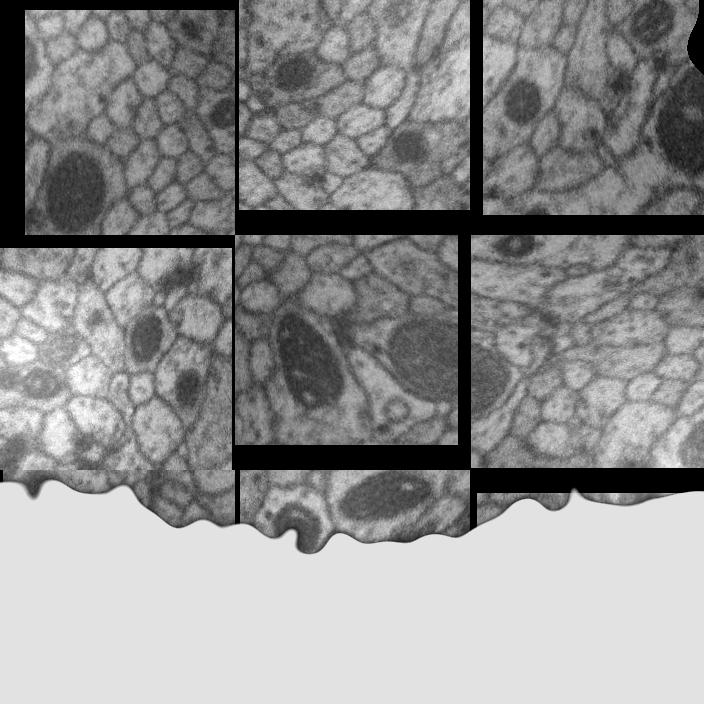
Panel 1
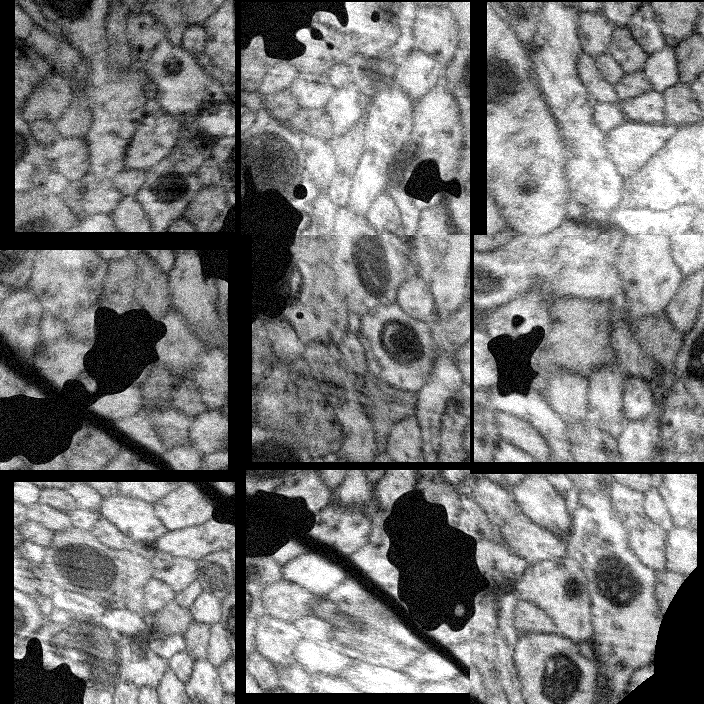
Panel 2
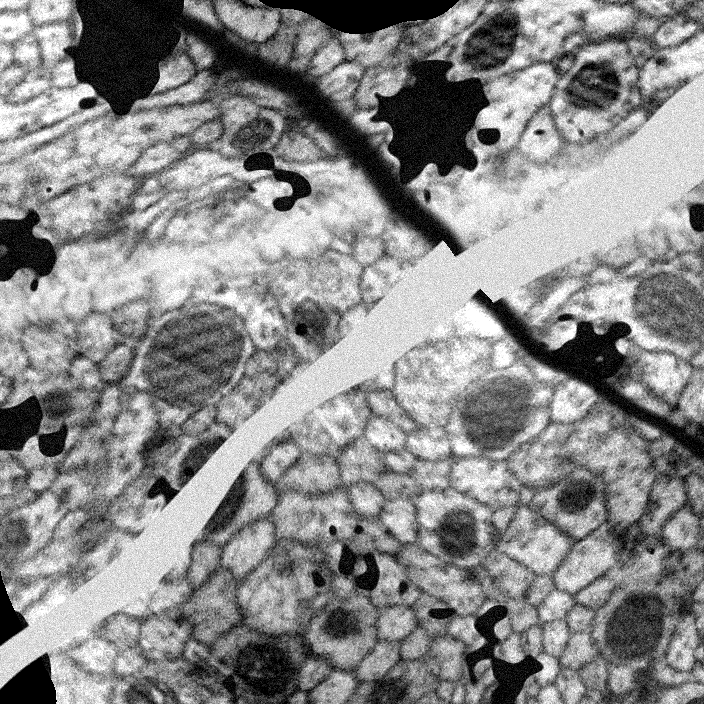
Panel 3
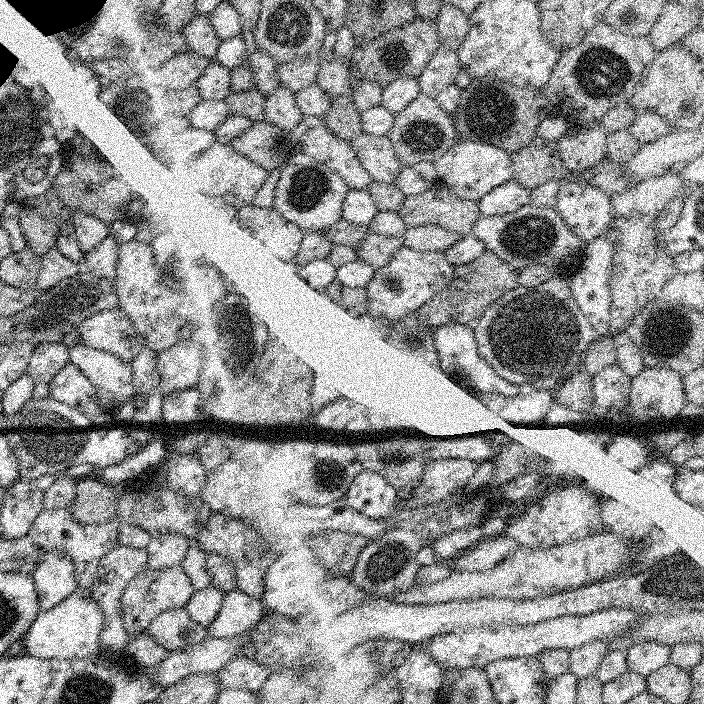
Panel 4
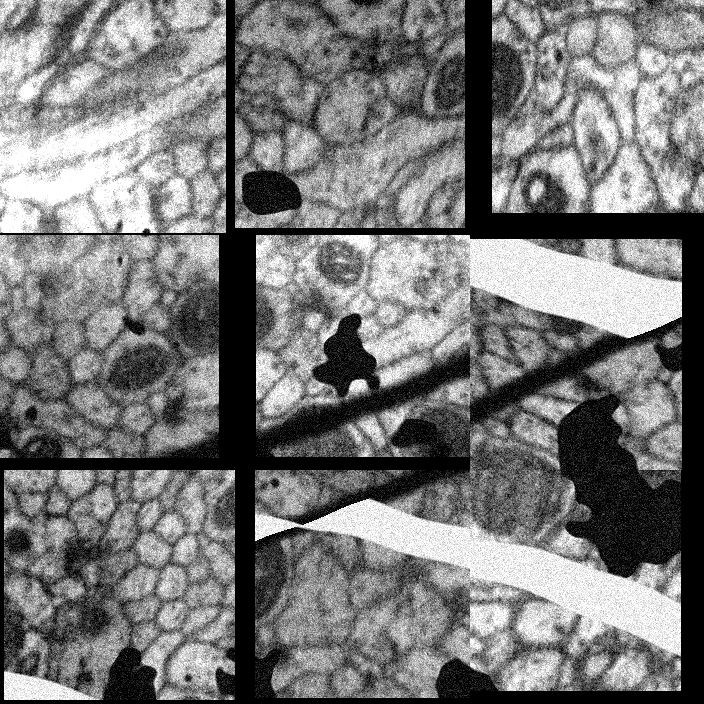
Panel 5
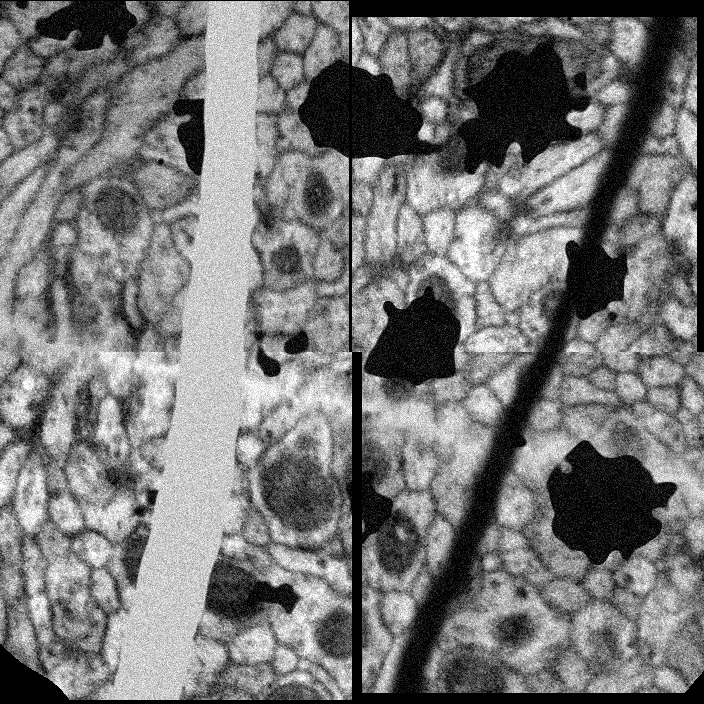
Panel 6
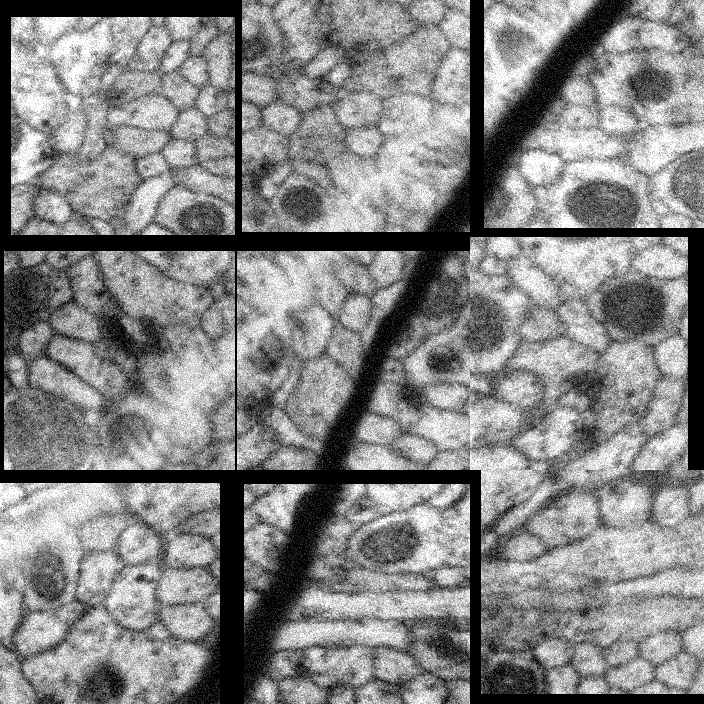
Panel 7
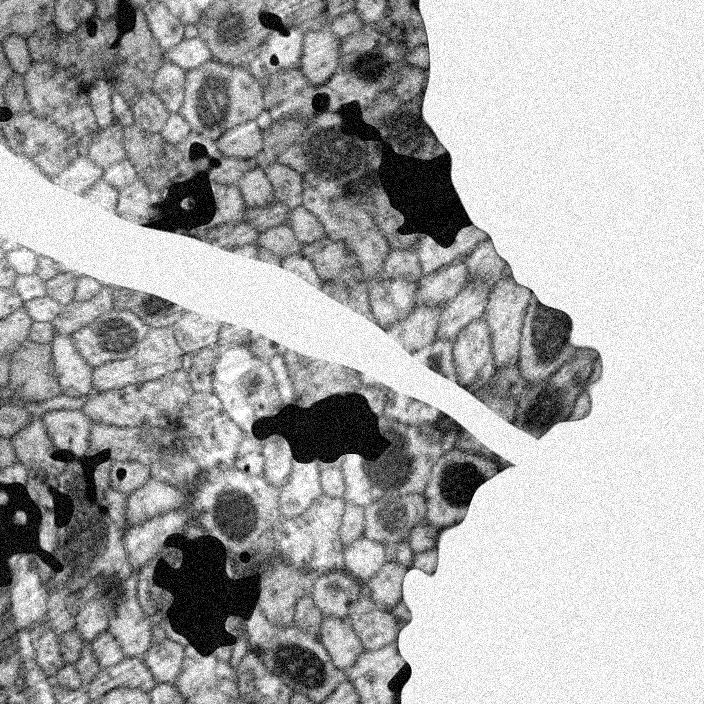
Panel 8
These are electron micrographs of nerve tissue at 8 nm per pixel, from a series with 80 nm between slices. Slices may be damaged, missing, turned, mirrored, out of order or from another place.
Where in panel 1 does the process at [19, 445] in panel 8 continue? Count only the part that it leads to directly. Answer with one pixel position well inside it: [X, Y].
[19, 351]

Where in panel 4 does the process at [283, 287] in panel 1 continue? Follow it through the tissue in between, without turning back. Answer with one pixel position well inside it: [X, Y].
[377, 250]

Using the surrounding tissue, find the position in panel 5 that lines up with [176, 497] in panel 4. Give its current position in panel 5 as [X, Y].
[689, 12]

